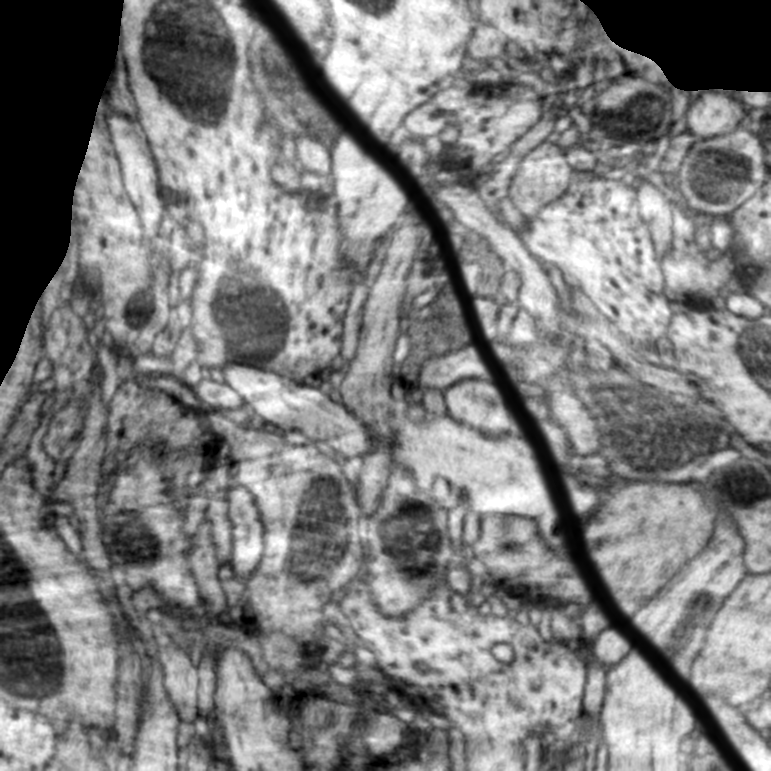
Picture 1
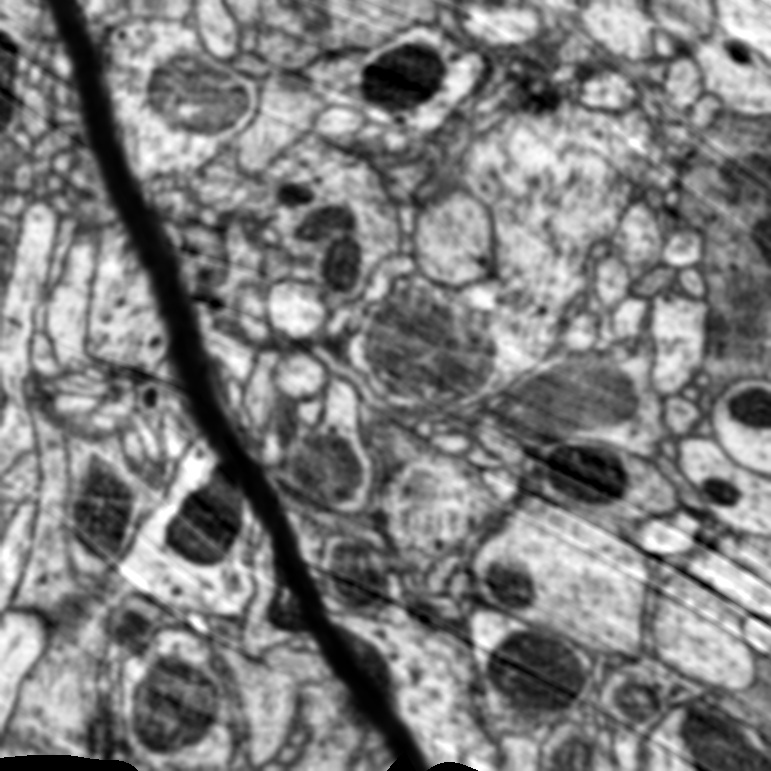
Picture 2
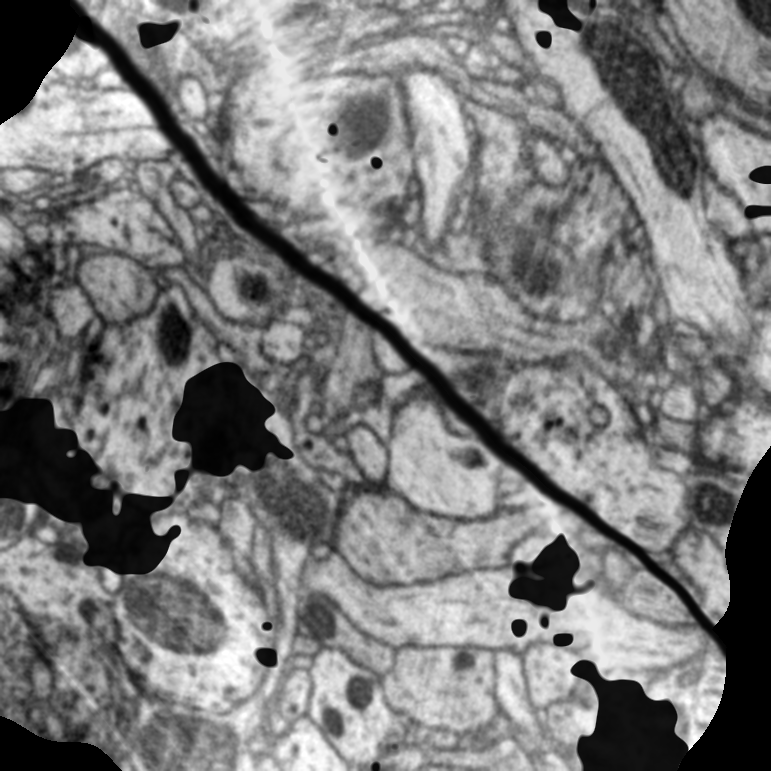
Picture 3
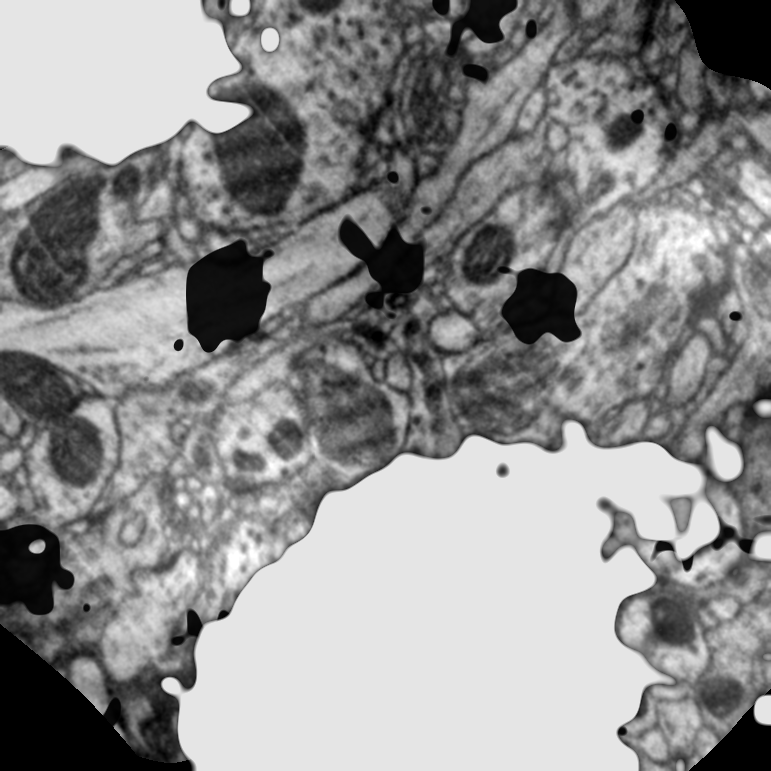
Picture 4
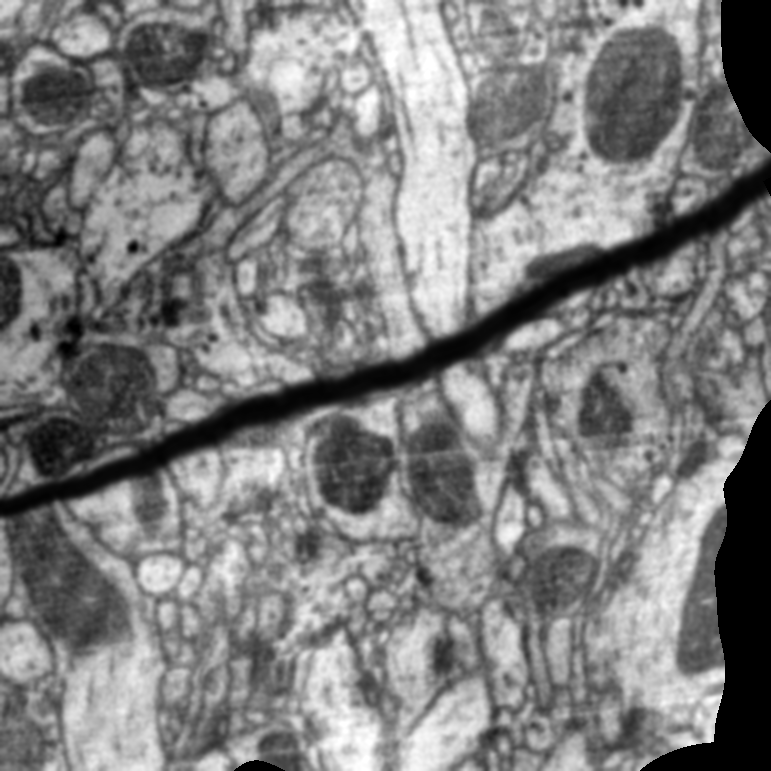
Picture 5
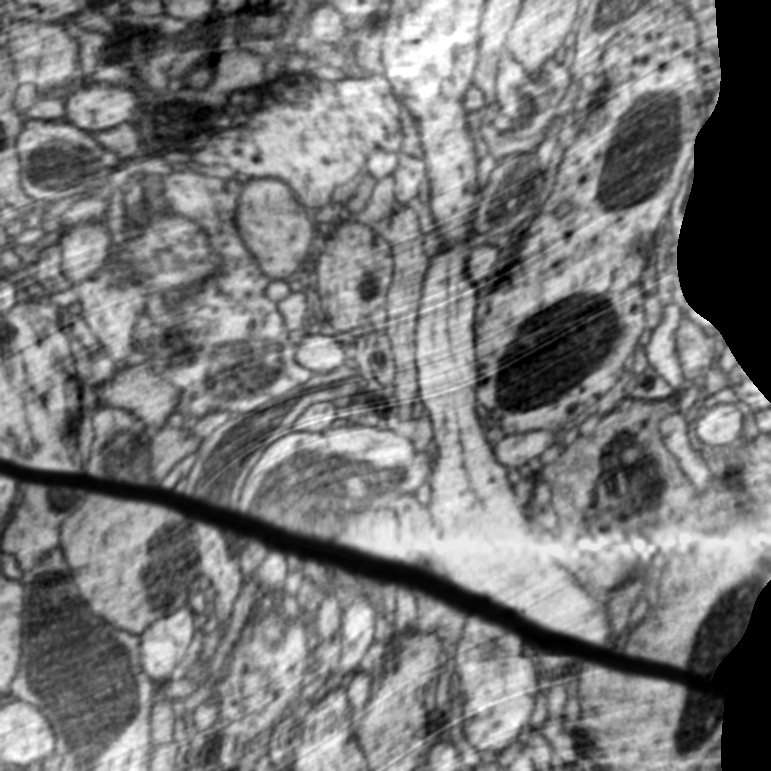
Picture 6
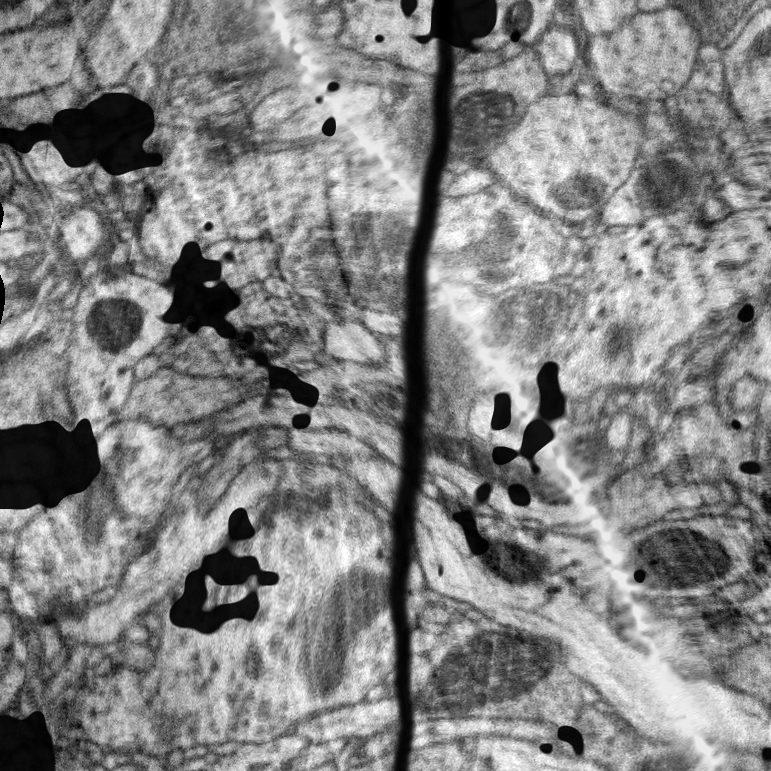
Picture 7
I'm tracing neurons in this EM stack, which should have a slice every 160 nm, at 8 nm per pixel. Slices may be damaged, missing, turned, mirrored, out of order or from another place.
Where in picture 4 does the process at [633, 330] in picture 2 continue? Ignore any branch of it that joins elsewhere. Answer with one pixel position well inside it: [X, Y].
[632, 418]

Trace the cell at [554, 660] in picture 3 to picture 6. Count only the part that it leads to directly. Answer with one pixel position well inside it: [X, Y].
[15, 733]

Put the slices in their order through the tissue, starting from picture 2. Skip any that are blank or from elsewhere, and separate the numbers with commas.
2, 7, 4, 6, 5, 1, 3

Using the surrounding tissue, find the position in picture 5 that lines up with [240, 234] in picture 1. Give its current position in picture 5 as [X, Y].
[567, 239]

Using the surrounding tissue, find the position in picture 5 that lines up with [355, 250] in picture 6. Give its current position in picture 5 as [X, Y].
[317, 180]

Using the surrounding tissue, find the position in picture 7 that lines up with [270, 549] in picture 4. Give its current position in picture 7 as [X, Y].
[611, 308]

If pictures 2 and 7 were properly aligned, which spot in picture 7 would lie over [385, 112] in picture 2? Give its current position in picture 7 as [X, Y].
[144, 329]

